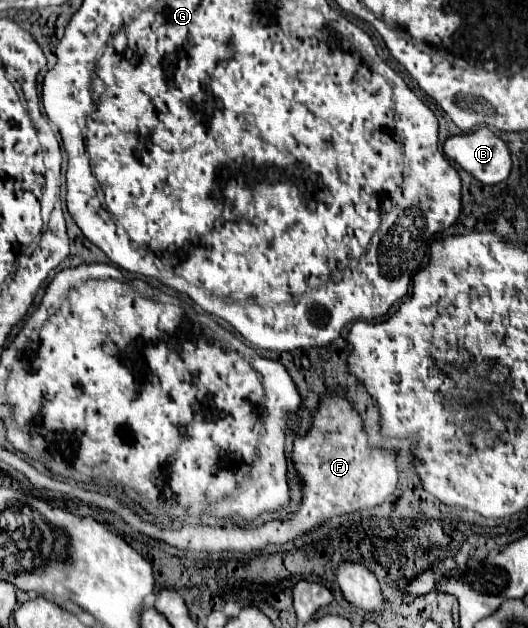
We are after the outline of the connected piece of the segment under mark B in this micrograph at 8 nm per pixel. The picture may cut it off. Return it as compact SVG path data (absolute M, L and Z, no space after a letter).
M482 127L472 133L448 137L444 143L444 155L452 159L454 163L458 163L464 171L468 171L472 177L476 177L484 185L496 185L504 181L512 169L512 159L506 143L500 137L496 137L488 127Z

